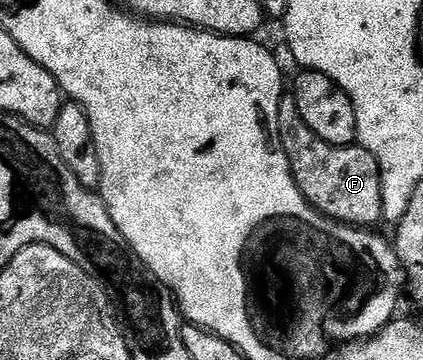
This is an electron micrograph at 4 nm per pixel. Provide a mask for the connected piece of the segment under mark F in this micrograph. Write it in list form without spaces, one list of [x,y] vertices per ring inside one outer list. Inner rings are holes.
[[[291,95],[280,98],[280,106],[276,108],[276,133],[279,148],[284,150],[284,158],[290,163],[292,182],[302,191],[302,195],[318,212],[342,225],[357,227],[373,227],[382,221],[382,179],[380,164],[370,151],[366,151],[359,143],[355,145],[335,145],[326,143],[326,139],[318,139],[310,127],[306,127],[302,115],[298,115],[298,103],[294,103]]]

